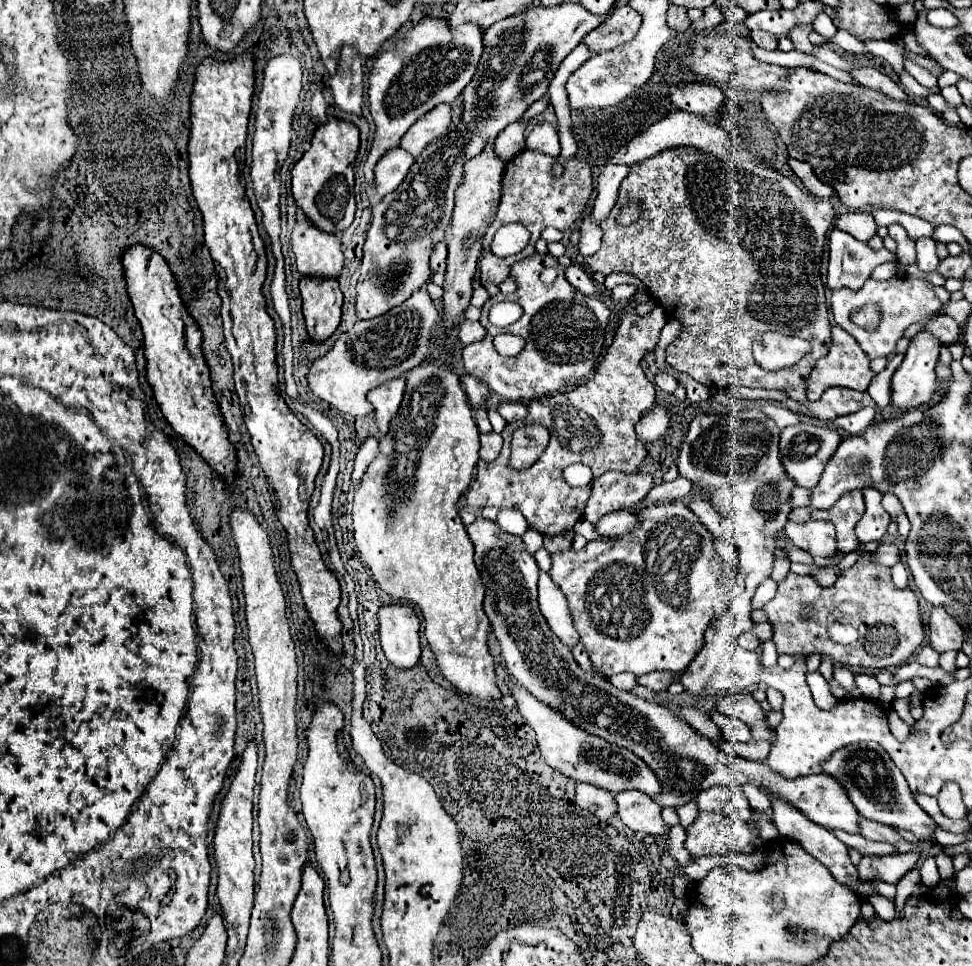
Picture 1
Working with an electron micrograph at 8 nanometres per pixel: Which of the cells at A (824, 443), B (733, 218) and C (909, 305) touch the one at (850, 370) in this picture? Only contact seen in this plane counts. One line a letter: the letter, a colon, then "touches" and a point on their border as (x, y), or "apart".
A: apart
B: touches (829, 387)
C: touches (855, 340)

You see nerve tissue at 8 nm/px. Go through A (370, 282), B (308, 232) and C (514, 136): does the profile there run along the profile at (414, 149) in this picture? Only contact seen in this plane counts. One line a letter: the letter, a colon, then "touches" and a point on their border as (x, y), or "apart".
A: touches (431, 143)
B: apart
C: apart

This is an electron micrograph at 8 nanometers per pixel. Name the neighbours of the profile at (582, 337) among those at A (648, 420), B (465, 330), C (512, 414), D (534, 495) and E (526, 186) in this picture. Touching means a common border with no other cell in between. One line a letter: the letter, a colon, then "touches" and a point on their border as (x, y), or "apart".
A: apart
B: touches (482, 338)
C: touches (512, 401)
D: touches (571, 388)
E: touches (518, 260)

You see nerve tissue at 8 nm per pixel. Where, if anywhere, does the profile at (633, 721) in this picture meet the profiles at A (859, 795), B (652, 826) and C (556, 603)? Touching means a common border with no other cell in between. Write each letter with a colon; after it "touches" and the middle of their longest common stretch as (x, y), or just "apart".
A: touches (845, 790)
B: touches (657, 803)
C: touches (544, 616)

